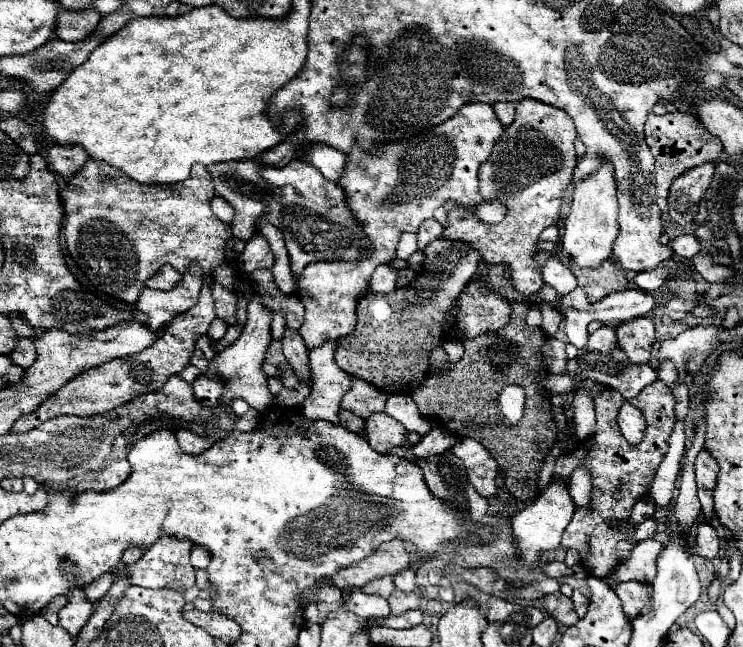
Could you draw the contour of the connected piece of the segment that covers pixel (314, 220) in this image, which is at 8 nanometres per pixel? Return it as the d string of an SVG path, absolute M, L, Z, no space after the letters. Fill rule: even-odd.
M257 159L251 161L225 161L207 167L213 177L215 195L225 199L235 209L233 235L247 241L255 233L255 221L265 219L275 225L285 239L285 247L291 257L293 275L299 279L307 263L311 261L357 261L367 247L361 225L353 219L345 207L341 187L325 179L313 165L293 159L285 167L263 165Z

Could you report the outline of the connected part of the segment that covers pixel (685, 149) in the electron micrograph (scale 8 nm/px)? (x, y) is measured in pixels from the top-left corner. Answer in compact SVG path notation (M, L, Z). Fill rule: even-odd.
M651 113L645 123L645 139L647 145L655 157L655 187L657 187L657 205L667 213L667 195L671 183L683 175L685 171L705 163L705 161L717 161L719 155L723 153L723 145L717 137L711 137L709 131L705 131L703 125L699 125L697 117L691 113L665 113L665 115L655 115Z

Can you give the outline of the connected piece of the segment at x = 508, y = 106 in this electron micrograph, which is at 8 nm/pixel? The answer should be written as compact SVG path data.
M495 103L493 105L495 113L497 113L497 119L501 121L503 127L509 127L513 117L515 117L515 105L513 103Z

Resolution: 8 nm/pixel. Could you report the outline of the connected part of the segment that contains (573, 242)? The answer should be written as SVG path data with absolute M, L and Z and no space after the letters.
M603 161L597 171L587 175L575 185L571 213L567 217L565 233L561 237L563 249L569 253L571 261L579 267L597 267L611 257L613 241L617 237L617 189L613 165Z

